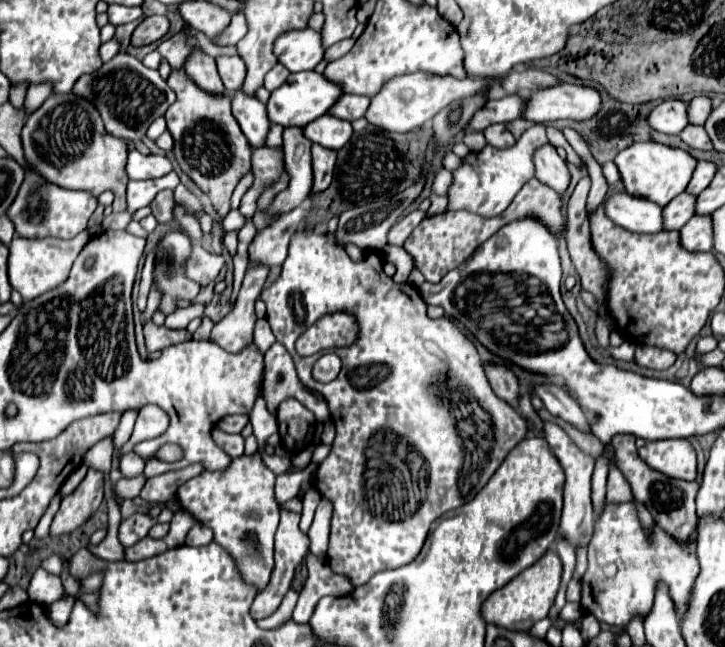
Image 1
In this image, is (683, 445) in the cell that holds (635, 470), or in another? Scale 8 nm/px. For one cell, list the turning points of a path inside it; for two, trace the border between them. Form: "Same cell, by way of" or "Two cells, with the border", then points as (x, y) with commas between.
Two cells, with the border (637, 450), (638, 456), (643, 460), (643, 463), (647, 464), (647, 467), (653, 468), (655, 471), (669, 477), (695, 481)

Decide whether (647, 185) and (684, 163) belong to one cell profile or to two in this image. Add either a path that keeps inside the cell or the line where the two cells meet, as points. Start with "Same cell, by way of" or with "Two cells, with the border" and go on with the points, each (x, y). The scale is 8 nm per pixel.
Same cell, by way of (661, 168)

